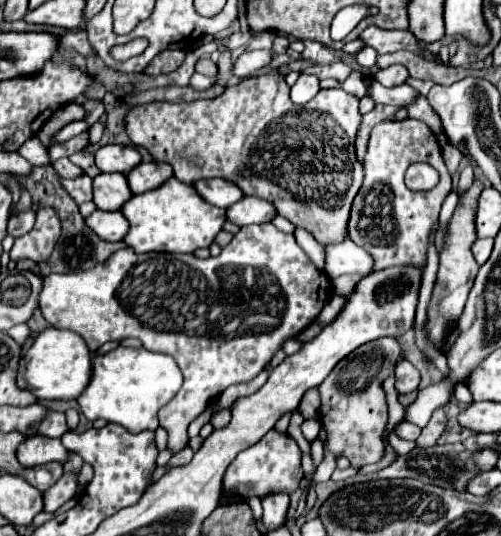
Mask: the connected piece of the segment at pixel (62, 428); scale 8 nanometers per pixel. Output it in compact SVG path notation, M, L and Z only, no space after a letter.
M49 411L39 427L39 434L46 437L62 437L66 431L70 431L66 425L66 415L58 411Z

